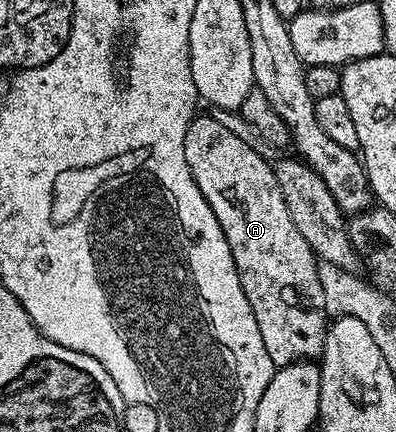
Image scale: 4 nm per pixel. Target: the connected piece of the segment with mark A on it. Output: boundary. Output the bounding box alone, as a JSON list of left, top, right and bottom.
[185,115,329,367]

